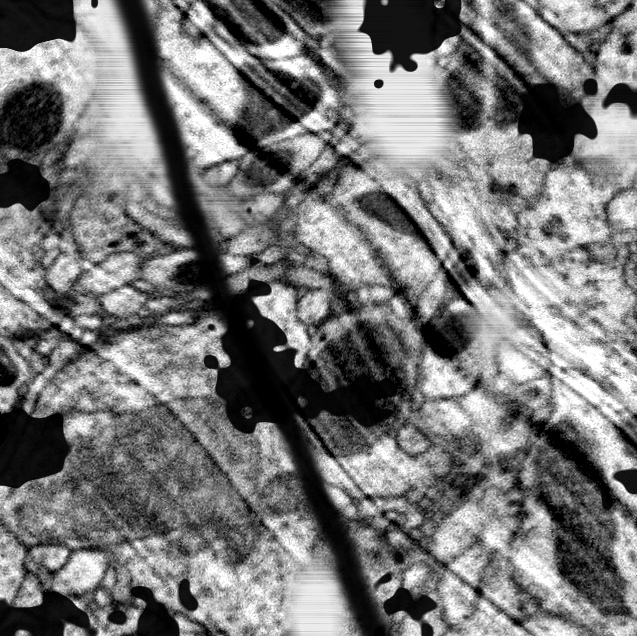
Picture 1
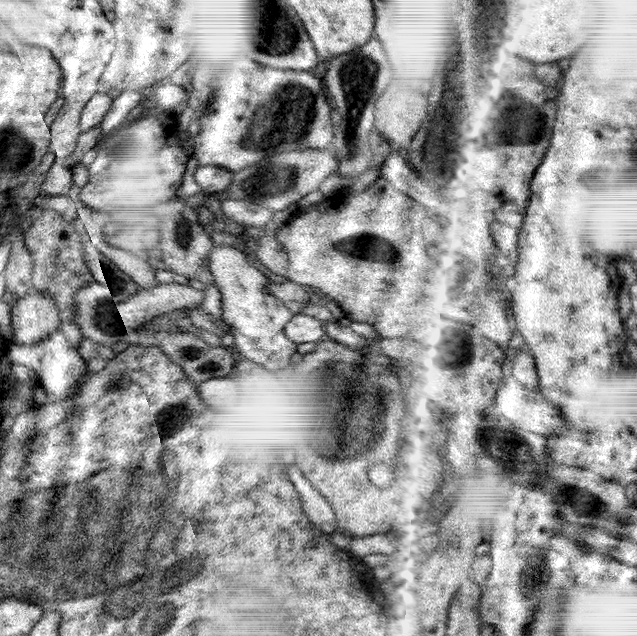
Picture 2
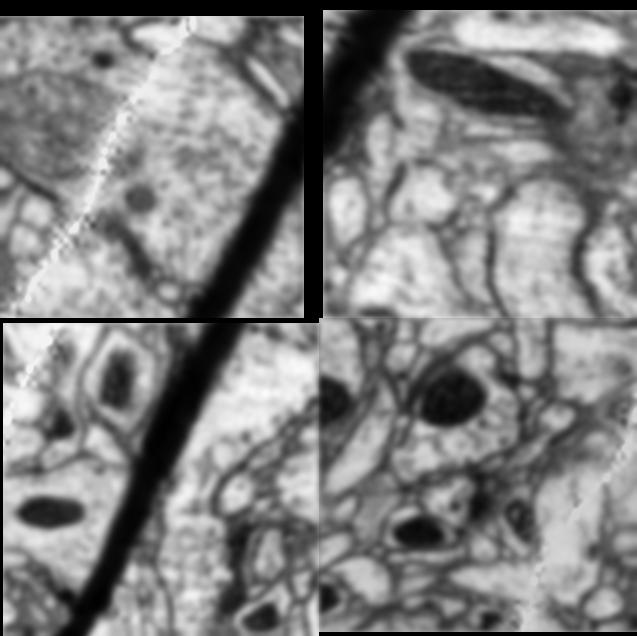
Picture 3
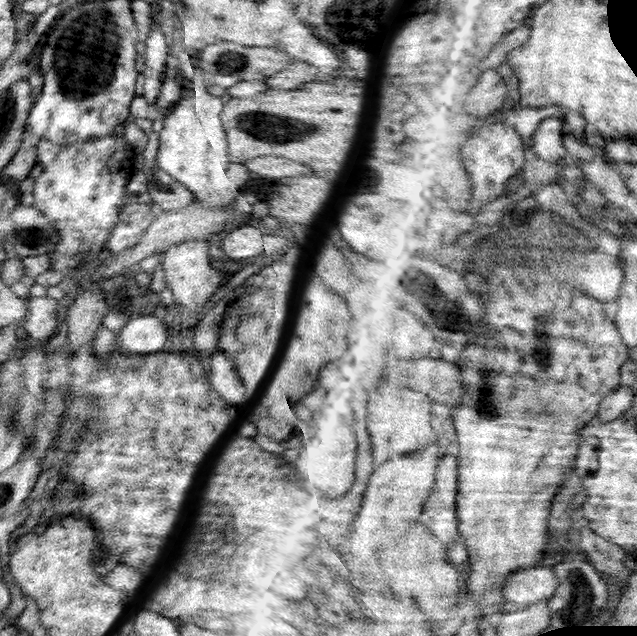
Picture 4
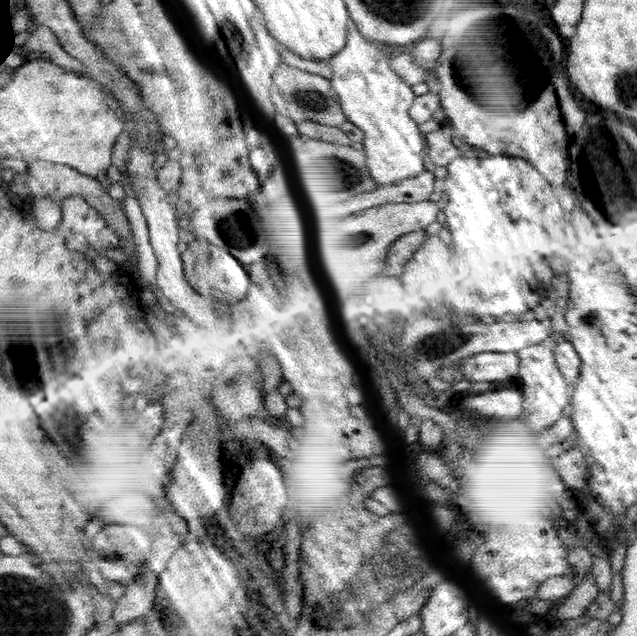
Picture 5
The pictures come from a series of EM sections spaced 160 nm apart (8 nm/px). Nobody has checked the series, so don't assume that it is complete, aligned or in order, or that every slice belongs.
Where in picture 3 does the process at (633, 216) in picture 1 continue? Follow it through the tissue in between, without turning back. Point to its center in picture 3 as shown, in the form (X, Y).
(237, 495)

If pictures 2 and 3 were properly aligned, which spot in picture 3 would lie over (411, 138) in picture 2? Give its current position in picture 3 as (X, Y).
(130, 416)

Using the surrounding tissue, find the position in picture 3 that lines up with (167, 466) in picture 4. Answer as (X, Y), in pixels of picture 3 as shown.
(180, 147)

